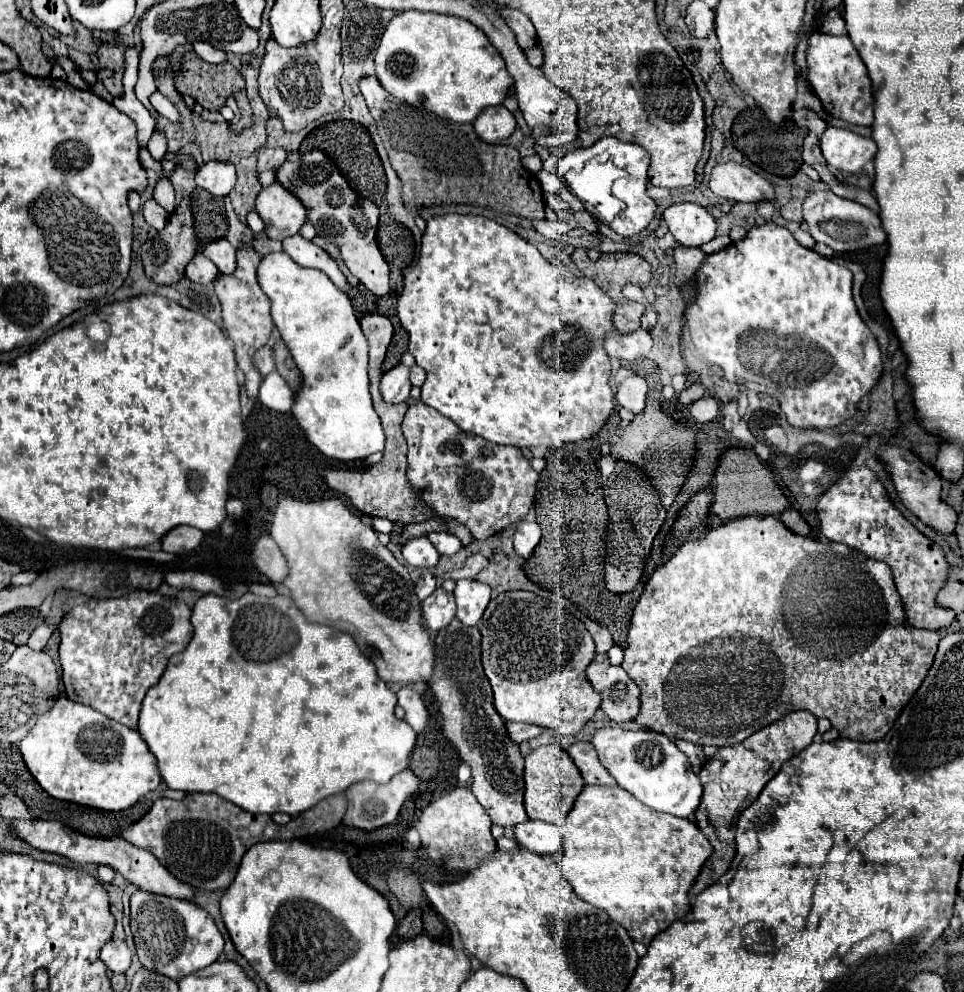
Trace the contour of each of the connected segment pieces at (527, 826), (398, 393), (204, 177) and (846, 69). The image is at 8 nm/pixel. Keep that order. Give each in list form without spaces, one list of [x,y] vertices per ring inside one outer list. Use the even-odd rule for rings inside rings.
[[[528,820],[514,826],[514,832],[518,844],[530,852],[548,856],[562,852],[562,834],[556,824],[548,824],[542,820]]]
[[[398,364],[394,366],[392,370],[384,372],[382,374],[382,380],[380,380],[380,394],[386,402],[390,404],[398,404],[398,402],[404,402],[408,396],[410,396],[410,380],[408,380],[408,368],[404,364]]]
[[[206,162],[196,174],[196,186],[204,188],[212,196],[228,196],[236,184],[236,170],[226,162]]]
[[[814,32],[808,40],[808,82],[822,100],[824,110],[850,124],[870,126],[874,122],[874,96],[868,70],[848,36],[824,36]]]

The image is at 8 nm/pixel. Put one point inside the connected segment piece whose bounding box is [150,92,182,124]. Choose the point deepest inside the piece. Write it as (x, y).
(163, 105)

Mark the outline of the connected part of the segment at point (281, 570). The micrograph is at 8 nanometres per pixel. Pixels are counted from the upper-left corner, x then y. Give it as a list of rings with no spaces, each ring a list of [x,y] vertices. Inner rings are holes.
[[[262,536],[256,540],[252,550],[252,560],[254,560],[254,566],[262,574],[266,574],[274,584],[280,584],[286,580],[286,574],[288,574],[286,558],[282,556],[282,552],[278,550],[276,542],[270,536]]]

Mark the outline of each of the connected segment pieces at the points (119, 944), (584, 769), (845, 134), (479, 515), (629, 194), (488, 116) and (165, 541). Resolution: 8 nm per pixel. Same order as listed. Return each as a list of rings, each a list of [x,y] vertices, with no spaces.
[[[112,938],[112,940],[102,948],[100,958],[102,958],[102,962],[106,964],[108,972],[112,972],[112,974],[122,974],[122,972],[126,972],[128,966],[130,966],[132,952],[128,950],[128,946],[126,946],[124,940]]]
[[[574,742],[568,748],[570,758],[574,760],[574,764],[580,768],[582,778],[586,780],[586,784],[600,784],[600,786],[616,786],[612,774],[600,764],[596,750],[590,742]]]
[[[828,126],[822,134],[820,148],[828,166],[844,172],[860,172],[864,164],[874,160],[878,152],[878,146],[872,138],[864,138],[834,126]]]
[[[422,402],[408,408],[402,432],[408,442],[408,482],[420,500],[438,514],[438,518],[404,526],[400,536],[402,546],[410,538],[428,536],[430,532],[448,532],[446,522],[450,520],[464,522],[474,540],[486,540],[528,514],[534,502],[538,472],[530,466],[520,448],[470,436],[450,418]]]
[[[602,138],[590,148],[576,148],[572,152],[566,152],[560,158],[558,176],[564,180],[568,172],[580,172],[582,168],[607,169],[607,174],[615,174],[618,178],[612,186],[612,196],[620,200],[620,206],[618,206],[620,212],[608,222],[608,226],[620,236],[632,236],[650,224],[650,220],[654,218],[654,210],[656,210],[656,202],[646,196],[648,166],[650,166],[650,154],[642,146],[626,144],[626,142],[620,142],[618,138]]]
[[[502,104],[488,106],[474,120],[476,134],[484,142],[490,142],[490,144],[496,144],[496,142],[508,138],[514,132],[514,128],[516,128],[516,120],[514,120],[512,112],[508,108],[504,108]]]
[[[178,526],[162,538],[162,548],[172,554],[184,554],[196,550],[204,540],[204,532],[190,526]]]

